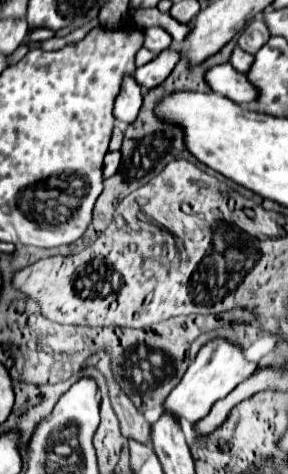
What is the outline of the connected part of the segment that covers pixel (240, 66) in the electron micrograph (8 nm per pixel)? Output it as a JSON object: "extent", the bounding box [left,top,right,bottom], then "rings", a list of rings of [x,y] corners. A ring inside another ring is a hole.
{"extent":[229,48,253,74],"rings":[[[235,48],[229,62],[231,62],[231,66],[233,66],[237,72],[243,72],[243,74],[245,74],[245,72],[249,70],[249,64],[253,62],[253,56],[247,54],[247,52],[241,50],[241,48]]]}

